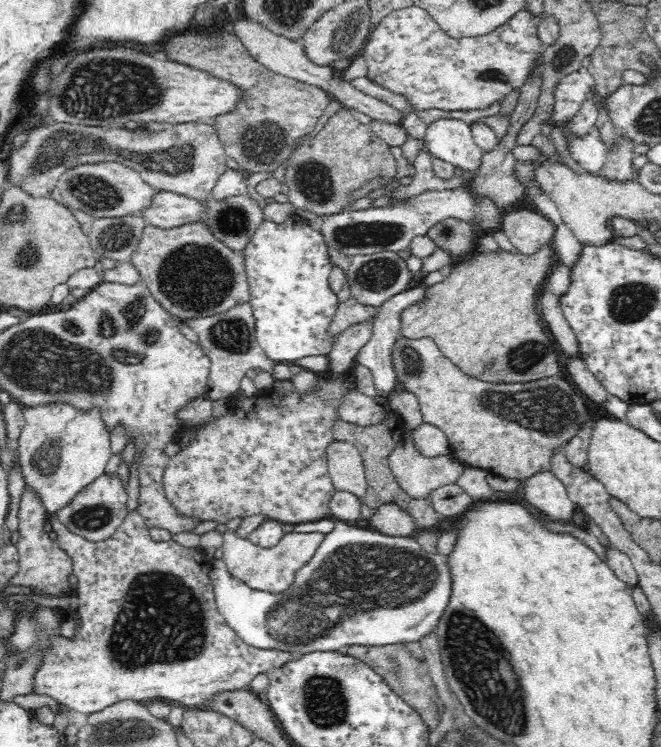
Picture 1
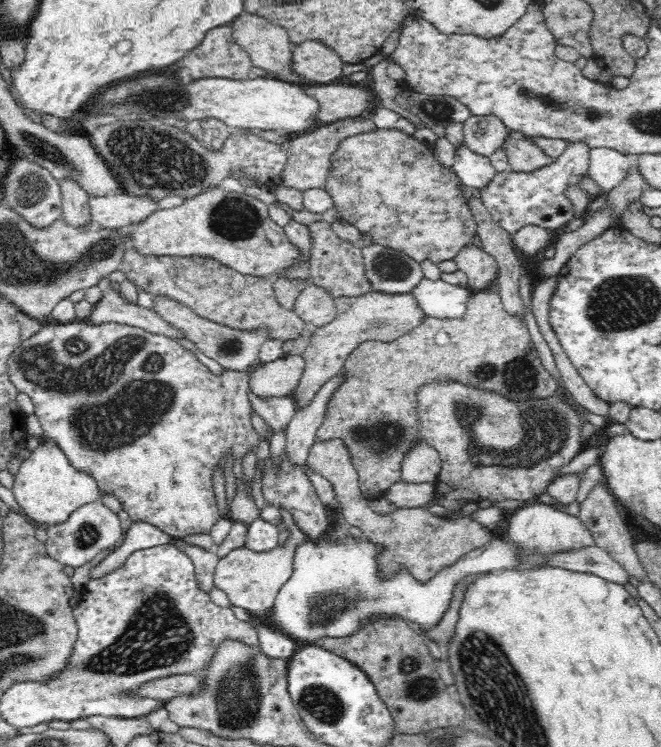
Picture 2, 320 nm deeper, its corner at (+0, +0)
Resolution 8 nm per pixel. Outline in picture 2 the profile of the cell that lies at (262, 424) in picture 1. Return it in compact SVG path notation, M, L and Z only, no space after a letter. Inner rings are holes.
M285 453L280 456L280 464L276 464L272 456L268 456L264 460L258 460L254 468L256 468L255 472L260 472L258 480L260 480L260 492L264 502L268 506L284 508L299 528L308 535L308 541L318 542L320 536L324 536L324 533L329 531L328 508L316 493L316 487L310 479L309 467L306 464L292 463L288 453Z

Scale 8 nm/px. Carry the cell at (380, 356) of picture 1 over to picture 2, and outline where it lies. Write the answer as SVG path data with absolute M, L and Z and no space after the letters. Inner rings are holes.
M422 277L417 285L414 285L409 294L415 300L419 310L425 314L426 317L434 318L454 318L459 317L465 311L467 305L467 298L471 292L471 288L462 288L461 286L454 286L444 282L441 278L438 280L430 280Z

